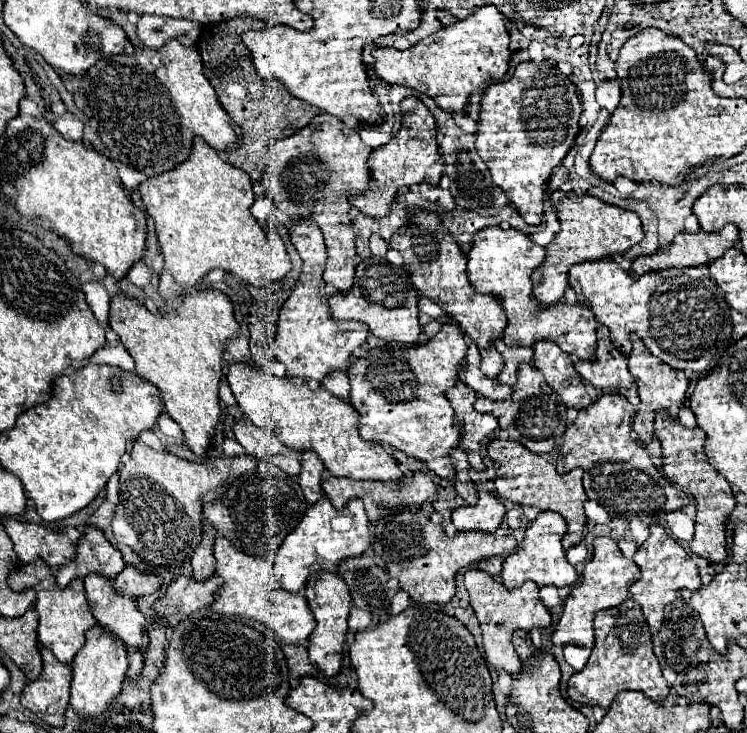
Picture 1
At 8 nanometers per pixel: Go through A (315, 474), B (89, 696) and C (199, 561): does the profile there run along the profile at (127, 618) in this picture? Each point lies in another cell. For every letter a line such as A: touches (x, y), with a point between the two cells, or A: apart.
A: apart
B: touches (112, 632)
C: apart

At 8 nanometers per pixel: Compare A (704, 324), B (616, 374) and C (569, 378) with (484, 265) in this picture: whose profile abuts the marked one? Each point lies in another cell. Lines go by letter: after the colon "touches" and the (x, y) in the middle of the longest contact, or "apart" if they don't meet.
A: touches (592, 312)
B: touches (595, 348)
C: touches (556, 344)

